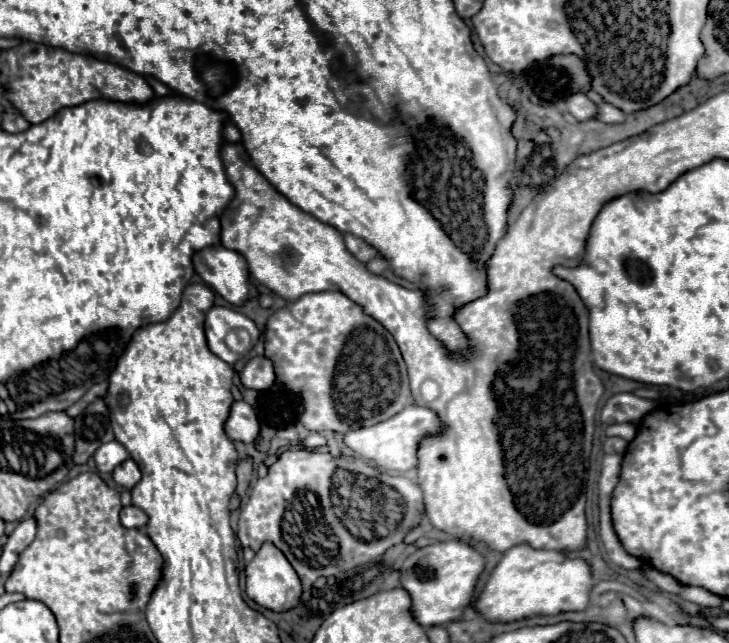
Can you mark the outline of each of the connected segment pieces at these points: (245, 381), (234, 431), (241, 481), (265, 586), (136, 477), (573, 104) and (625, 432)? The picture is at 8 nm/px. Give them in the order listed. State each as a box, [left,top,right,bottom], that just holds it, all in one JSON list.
[[240,356,274,392],[224,402,260,444],[236,458,252,498],[246,542,302,612],[112,458,142,488],[564,94,596,120],[606,424,636,442]]

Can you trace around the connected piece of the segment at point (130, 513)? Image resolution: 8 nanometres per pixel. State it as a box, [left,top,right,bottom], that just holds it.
[120,506,148,528]

